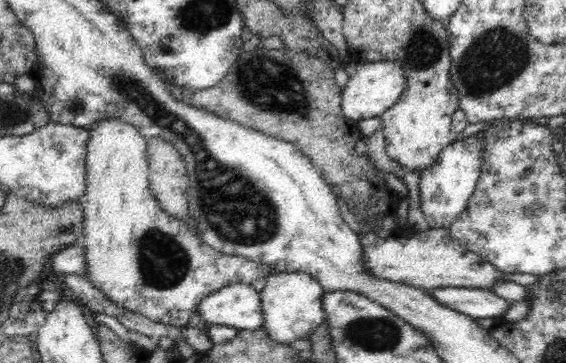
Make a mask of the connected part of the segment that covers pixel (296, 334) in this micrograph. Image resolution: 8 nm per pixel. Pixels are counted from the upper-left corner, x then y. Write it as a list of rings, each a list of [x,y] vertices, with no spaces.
[[[305,272],[273,273],[266,278],[266,284],[260,293],[263,314],[261,327],[265,327],[269,339],[277,343],[294,343],[305,339],[325,321],[321,300],[326,292],[319,281]]]

